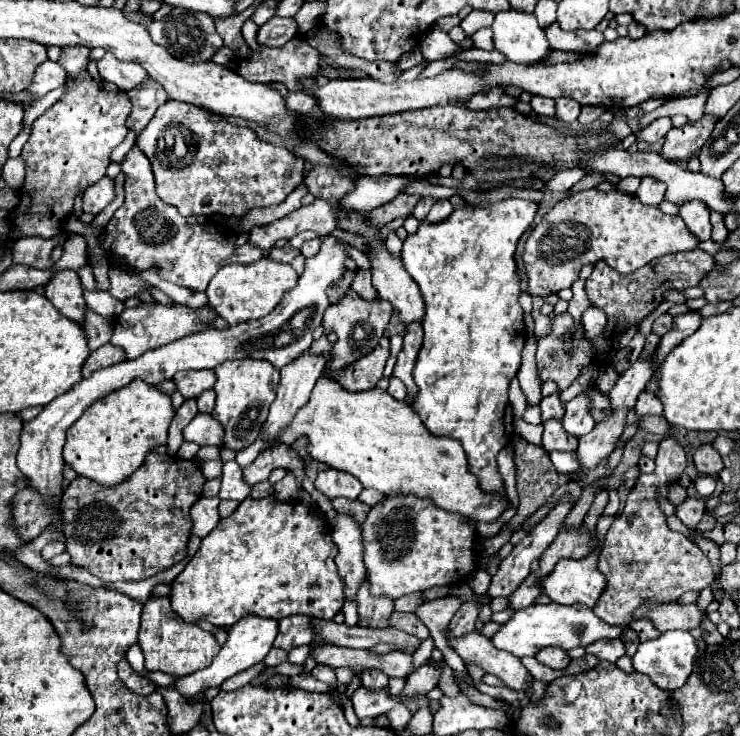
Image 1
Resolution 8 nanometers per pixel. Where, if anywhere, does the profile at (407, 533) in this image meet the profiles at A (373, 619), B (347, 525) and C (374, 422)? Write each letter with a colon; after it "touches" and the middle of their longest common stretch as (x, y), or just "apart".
A: touches (374, 594)
B: touches (363, 552)
C: touches (434, 505)

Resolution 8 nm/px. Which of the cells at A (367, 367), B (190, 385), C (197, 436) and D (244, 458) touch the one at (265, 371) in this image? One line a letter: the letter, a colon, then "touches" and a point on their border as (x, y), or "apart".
A: apart
B: touches (216, 378)
C: touches (222, 425)
D: touches (248, 445)

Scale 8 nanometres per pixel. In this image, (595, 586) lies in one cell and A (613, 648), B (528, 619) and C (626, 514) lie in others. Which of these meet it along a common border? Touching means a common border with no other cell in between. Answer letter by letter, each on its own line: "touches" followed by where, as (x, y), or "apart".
A: apart
B: touches (573, 603)
C: touches (603, 578)

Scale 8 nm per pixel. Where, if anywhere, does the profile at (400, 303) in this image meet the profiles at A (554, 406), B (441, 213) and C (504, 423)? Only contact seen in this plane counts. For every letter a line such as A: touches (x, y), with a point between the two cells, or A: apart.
A: apart
B: apart
C: touches (416, 285)

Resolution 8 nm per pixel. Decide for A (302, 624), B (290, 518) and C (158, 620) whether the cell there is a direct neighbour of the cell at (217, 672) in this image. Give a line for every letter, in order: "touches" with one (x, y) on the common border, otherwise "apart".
A: touches (276, 634)
B: touches (247, 615)
C: touches (202, 668)

